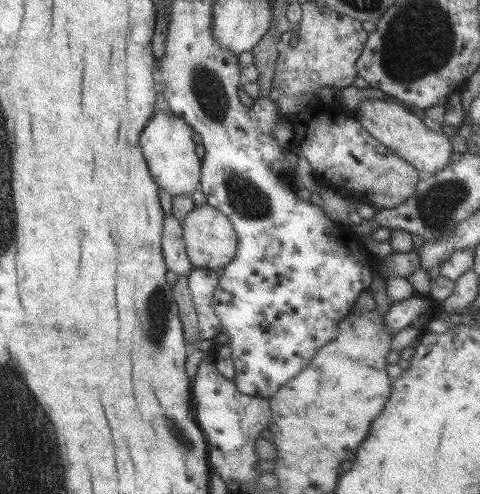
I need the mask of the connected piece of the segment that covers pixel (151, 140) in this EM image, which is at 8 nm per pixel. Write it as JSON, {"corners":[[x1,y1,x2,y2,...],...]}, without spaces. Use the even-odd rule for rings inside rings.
{"corners":[[158,110,155,115,148,121,146,128,140,135,140,144,143,150,144,158,146,159,148,168,152,173,153,180,160,189,166,190,173,197,180,194,192,194,200,188,201,183,201,159,196,153,196,142,192,139,194,134,193,128,186,124,183,118,180,118,173,113,164,113]]}

